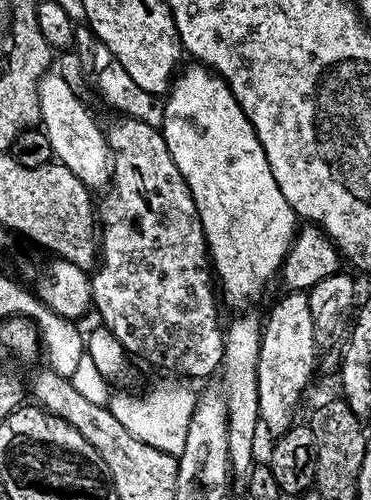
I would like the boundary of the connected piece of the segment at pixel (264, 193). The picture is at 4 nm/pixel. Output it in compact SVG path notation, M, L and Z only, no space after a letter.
M205 66L183 67L175 75L164 103L160 108L160 131L168 146L168 154L172 154L172 162L180 170L192 198L196 202L198 217L206 235L206 251L208 264L216 277L220 289L220 300L234 312L242 312L234 316L224 328L222 342L222 363L220 365L221 387L227 404L227 436L230 467L236 473L245 474L255 463L254 439L260 433L258 418L258 341L262 339L263 329L260 318L254 312L246 312L258 304L262 291L270 279L279 275L282 262L290 244L296 235L296 217L292 206L288 206L288 198L280 194L280 186L276 186L276 178L272 178L272 166L268 166L268 158L264 154L264 146L260 146L260 138L252 126L252 122L244 114L240 102L232 94L229 86Z

